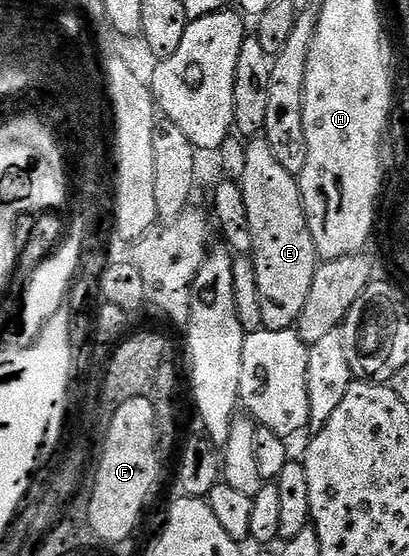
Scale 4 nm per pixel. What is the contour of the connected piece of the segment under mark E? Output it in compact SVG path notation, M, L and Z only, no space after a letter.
M263 136L253 137L247 143L246 172L238 181L246 200L246 216L250 216L250 257L258 272L263 329L291 330L306 305L306 296L310 296L310 284L314 284L318 265L316 245L310 236L300 195L300 183L282 168L282 164L278 164Z

